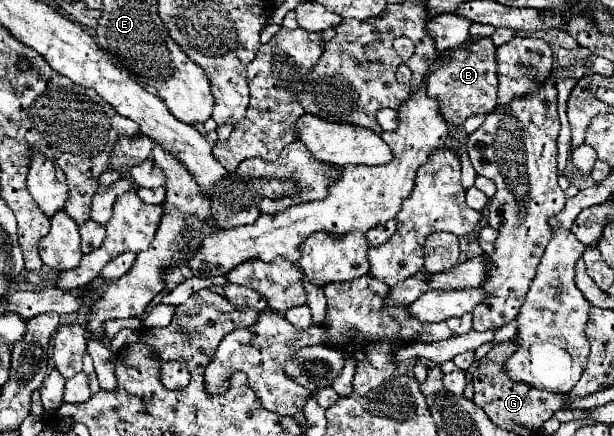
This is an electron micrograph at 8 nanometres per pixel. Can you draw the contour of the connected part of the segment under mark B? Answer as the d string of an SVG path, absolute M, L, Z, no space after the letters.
M483 37L471 43L467 49L447 49L439 55L441 65L435 73L427 77L427 93L437 97L441 103L441 113L449 125L461 125L469 115L491 113L497 99L497 67L495 67L495 45L491 39Z

